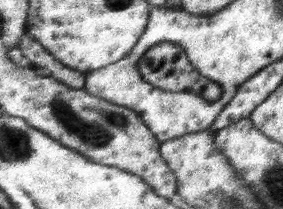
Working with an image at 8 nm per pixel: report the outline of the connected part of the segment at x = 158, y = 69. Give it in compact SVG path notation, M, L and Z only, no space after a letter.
M163 41L148 48L147 52L139 59L137 68L149 85L169 92L187 91L209 100L218 100L222 93L222 88L218 83L205 78L198 70L195 70L187 58L186 52L174 42Z

